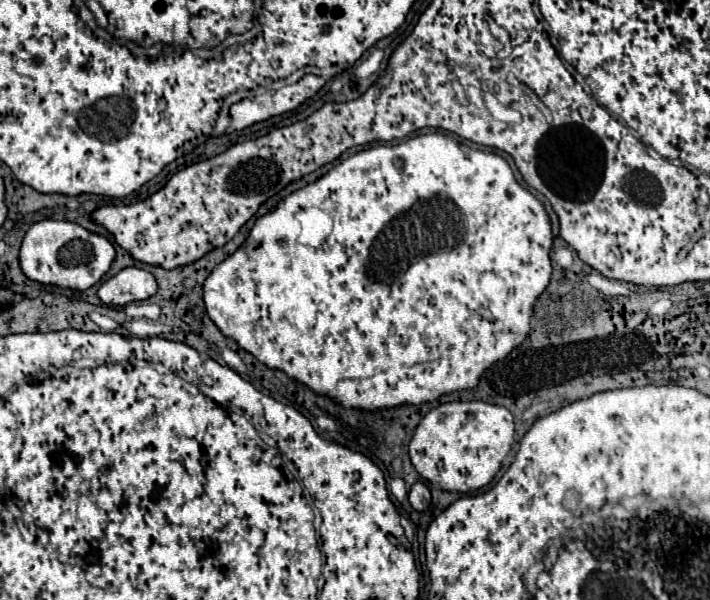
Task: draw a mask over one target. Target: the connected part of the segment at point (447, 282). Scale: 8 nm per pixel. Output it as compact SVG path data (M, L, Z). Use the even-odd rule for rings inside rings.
M426 133L398 145L378 145L364 149L332 167L318 181L282 199L278 209L256 221L244 245L208 275L204 281L204 303L206 313L226 337L232 337L242 349L250 351L264 365L280 369L292 379L308 385L314 393L328 395L344 407L358 407L368 411L404 403L420 405L436 401L438 397L452 391L476 387L480 375L492 363L504 359L528 337L534 301L546 289L552 275L548 255L550 247L552 229L544 205L530 191L516 183L510 165L500 155L466 147L442 133ZM308 207L322 209L334 221L332 233L318 247L306 247L298 243L300 225L296 221L296 213Z

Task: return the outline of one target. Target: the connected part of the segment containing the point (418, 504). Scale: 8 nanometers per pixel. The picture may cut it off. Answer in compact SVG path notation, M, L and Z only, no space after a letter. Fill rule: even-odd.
M418 481L418 483L412 485L408 499L410 499L410 503L412 503L412 507L416 511L424 511L430 505L430 491L428 491L428 487L422 481Z

